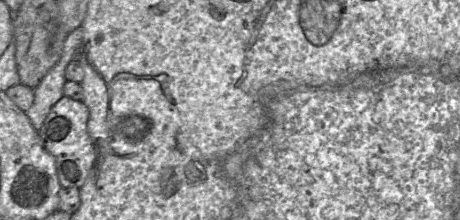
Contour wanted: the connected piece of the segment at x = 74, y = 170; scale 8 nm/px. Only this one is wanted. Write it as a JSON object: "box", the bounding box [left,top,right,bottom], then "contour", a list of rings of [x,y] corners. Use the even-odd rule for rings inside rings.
{"box":[40,96,96,188],"contour":[[[63,96],[50,110],[40,131],[45,150],[54,157],[61,187],[81,188],[96,160],[96,150],[88,132],[88,107]]]}

